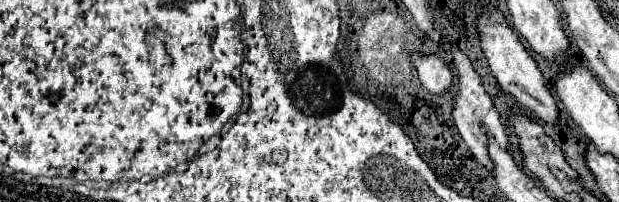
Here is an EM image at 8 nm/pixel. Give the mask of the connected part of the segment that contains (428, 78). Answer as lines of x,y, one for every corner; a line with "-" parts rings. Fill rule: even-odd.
411,56
423,88
433,96
443,96
453,90
453,74
443,58
437,56

